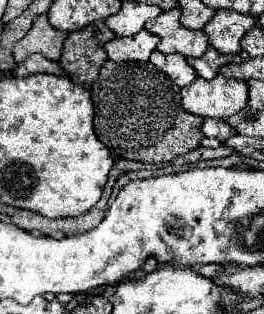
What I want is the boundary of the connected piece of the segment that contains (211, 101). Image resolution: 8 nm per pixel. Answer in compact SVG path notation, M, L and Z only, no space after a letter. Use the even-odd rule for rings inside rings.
M216 75L212 81L196 77L182 89L182 107L200 117L228 119L248 105L248 85Z

